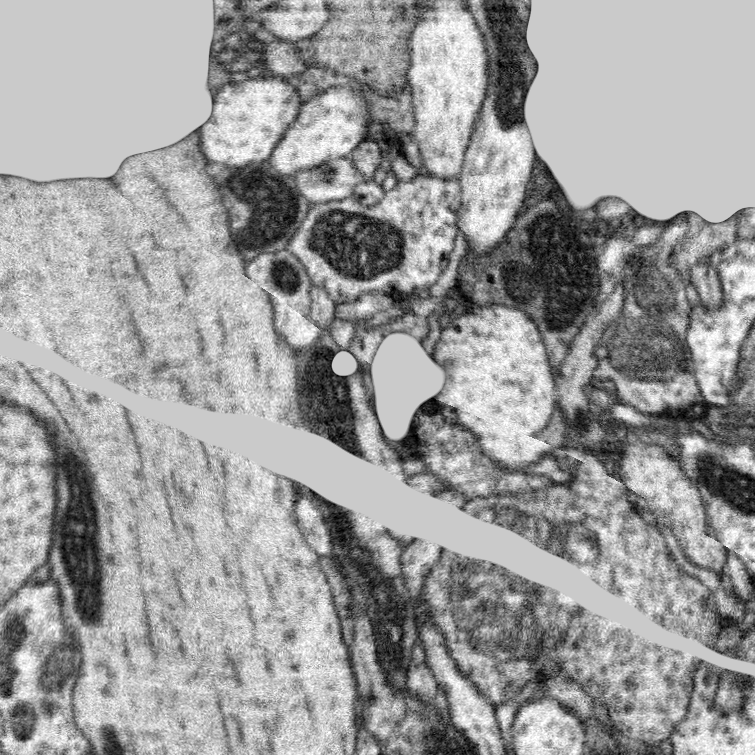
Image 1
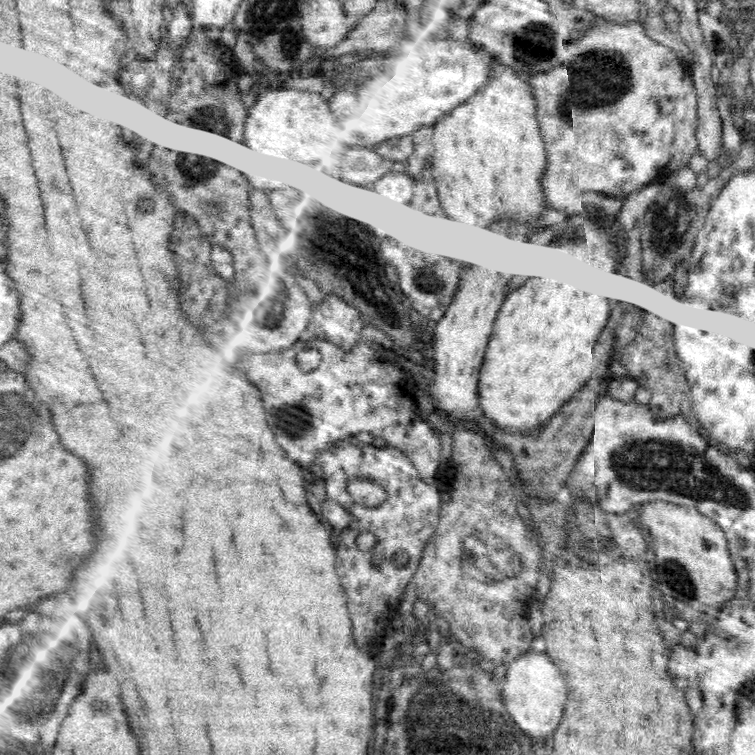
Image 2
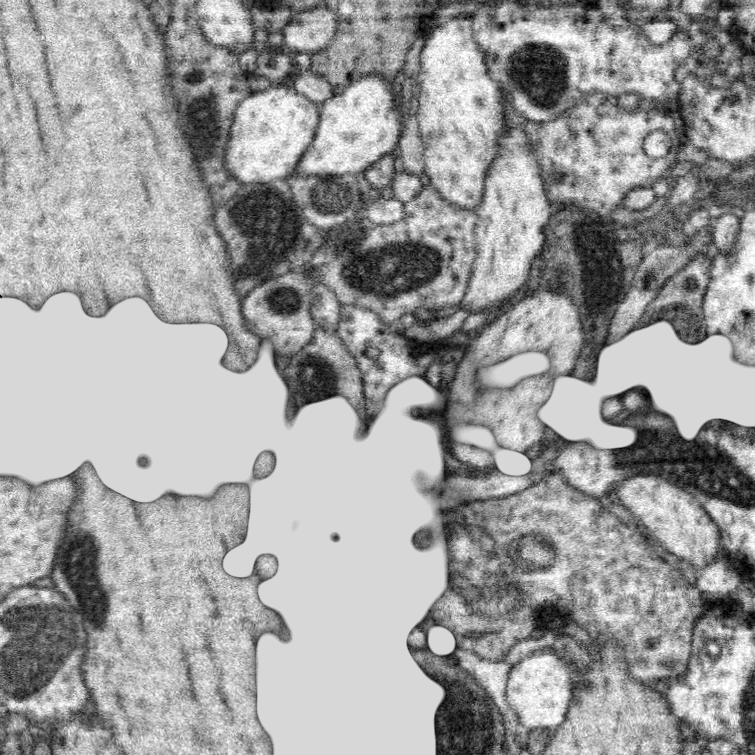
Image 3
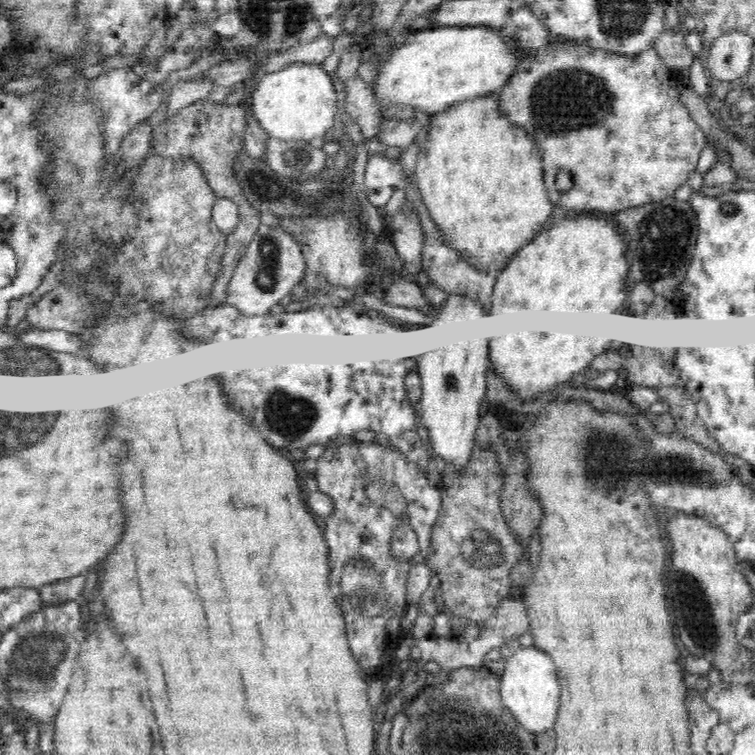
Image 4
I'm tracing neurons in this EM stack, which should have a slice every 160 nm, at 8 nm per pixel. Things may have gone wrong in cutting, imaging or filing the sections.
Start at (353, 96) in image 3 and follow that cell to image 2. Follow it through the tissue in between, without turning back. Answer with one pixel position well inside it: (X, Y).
(410, 90)

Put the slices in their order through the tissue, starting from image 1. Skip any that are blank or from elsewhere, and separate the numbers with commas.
1, 3, 2, 4

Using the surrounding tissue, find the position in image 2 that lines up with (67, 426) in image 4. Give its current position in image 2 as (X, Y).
(59, 435)

